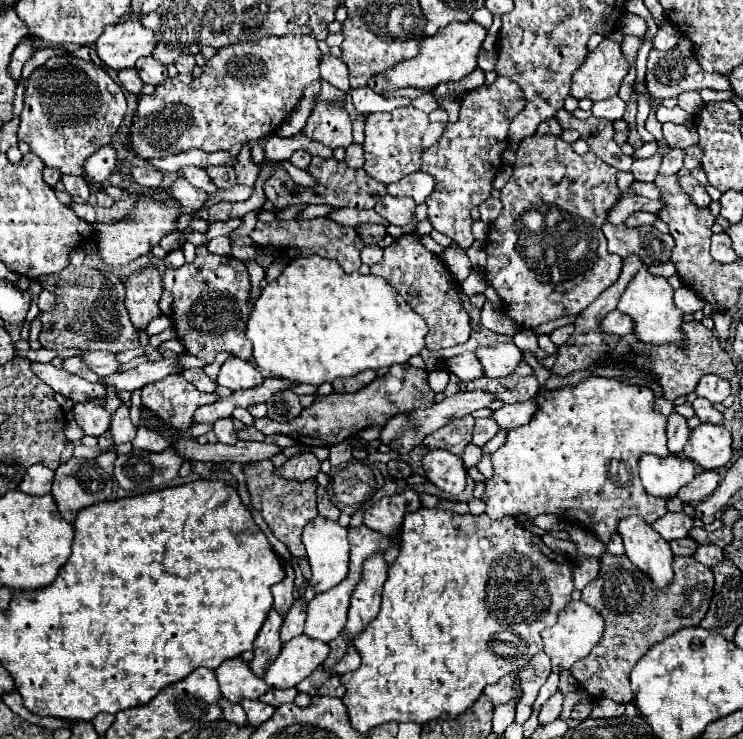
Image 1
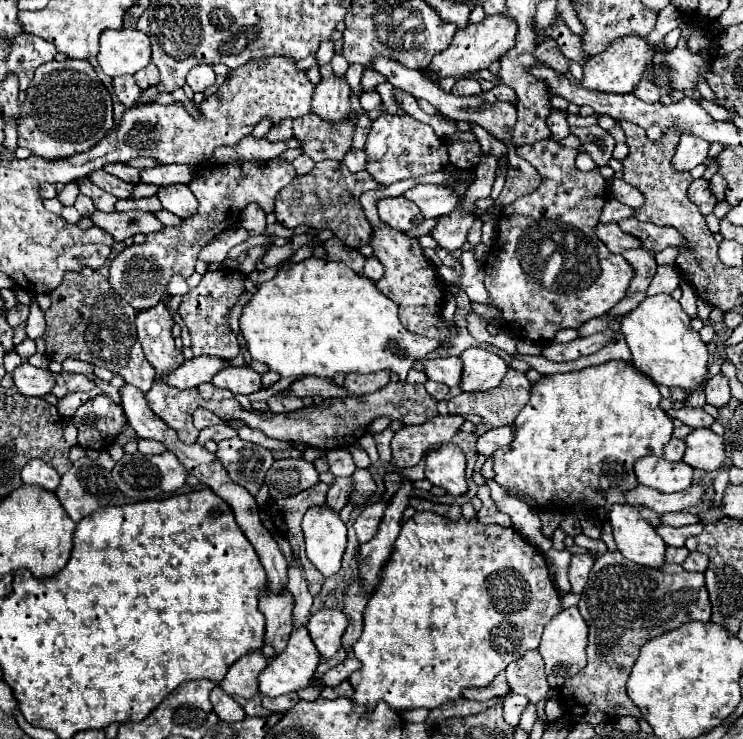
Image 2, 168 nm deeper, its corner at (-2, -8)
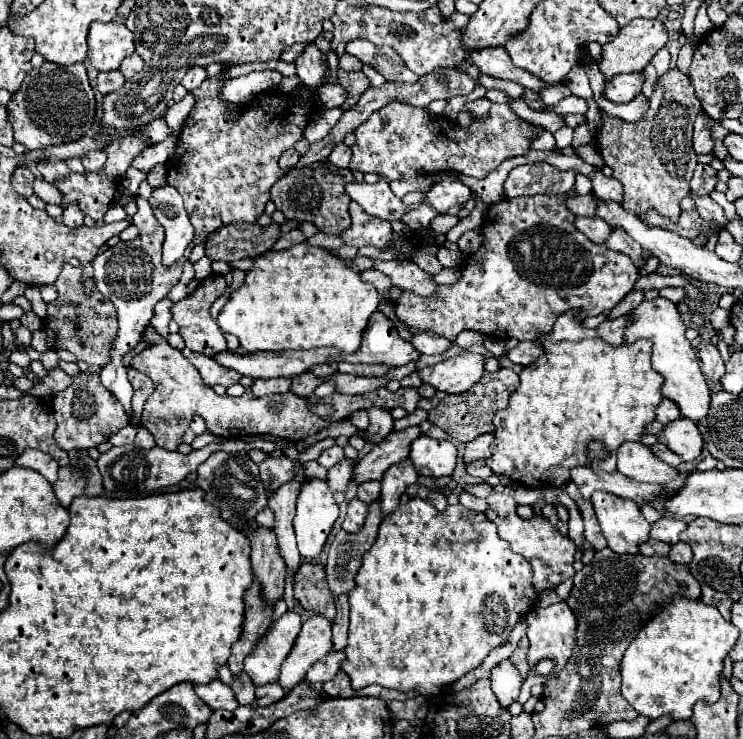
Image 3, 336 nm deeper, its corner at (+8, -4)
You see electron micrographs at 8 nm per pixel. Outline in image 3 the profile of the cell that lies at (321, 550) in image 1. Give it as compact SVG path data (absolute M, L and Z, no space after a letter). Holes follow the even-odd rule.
M312 478L296 502L294 530L298 550L306 562L320 556L326 538L338 518L338 504L324 480Z

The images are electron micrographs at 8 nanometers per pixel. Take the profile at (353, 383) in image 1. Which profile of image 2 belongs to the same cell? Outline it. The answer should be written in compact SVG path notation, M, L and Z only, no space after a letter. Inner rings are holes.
M380 370L376 374L366 374L366 376L364 374L346 374L344 388L350 396L368 394L368 392L384 388L388 382L390 382L390 372L384 372L384 370Z

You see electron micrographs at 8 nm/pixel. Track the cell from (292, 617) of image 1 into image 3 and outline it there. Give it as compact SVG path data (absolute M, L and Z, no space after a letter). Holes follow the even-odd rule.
M298 466L298 478L290 480L290 484L284 484L268 496L268 506L274 512L274 534L278 540L278 552L286 564L288 574L296 574L300 566L300 554L296 548L292 518L296 510L296 496L298 496L298 480L304 480L302 466Z

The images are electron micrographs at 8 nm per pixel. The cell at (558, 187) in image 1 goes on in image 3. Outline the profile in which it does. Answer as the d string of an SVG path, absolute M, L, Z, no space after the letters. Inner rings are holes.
M570 190L558 196L520 196L514 200L500 200L498 204L488 206L486 216L482 220L484 242L474 254L464 258L460 268L460 282L456 286L438 286L434 298L420 298L412 292L404 292L402 300L398 300L398 304L394 306L396 316L408 322L412 332L430 330L442 334L448 340L456 340L456 334L462 330L476 330L502 340L538 340L540 336L550 334L556 318L568 310L580 310L580 318L584 318L586 314L596 316L612 310L634 288L638 270L634 268L628 256L612 252L606 246L592 244L582 232L578 232L578 228L574 226L576 216L566 206L566 200L576 194L576 190ZM546 248L550 248L548 258L544 256ZM540 264L542 268L546 268L546 274L538 268ZM556 274L560 278L556 278L556 282L552 284L552 276ZM550 292L554 292L554 296L550 296Z

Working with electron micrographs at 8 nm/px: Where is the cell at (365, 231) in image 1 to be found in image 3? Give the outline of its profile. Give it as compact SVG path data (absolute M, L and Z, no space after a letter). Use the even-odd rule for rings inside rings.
M324 160L320 166L292 168L272 186L272 202L276 204L276 210L280 210L288 220L312 222L320 232L340 236L346 228L350 228L350 196L346 196L344 186L352 180L352 170L336 168L328 160Z

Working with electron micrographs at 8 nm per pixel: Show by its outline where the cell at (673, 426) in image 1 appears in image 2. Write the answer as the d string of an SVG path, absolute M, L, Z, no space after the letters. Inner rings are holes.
M672 438L666 446L664 446L664 452L662 452L662 456L666 458L666 460L670 460L670 462L680 462L682 460L682 456L684 456L684 440L678 440L678 438Z

